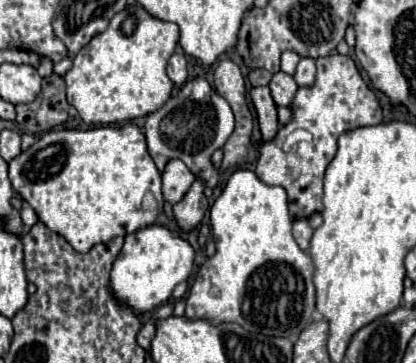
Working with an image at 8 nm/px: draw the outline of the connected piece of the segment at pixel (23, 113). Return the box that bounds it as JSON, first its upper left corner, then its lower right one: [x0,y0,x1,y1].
[17,73,69,133]

